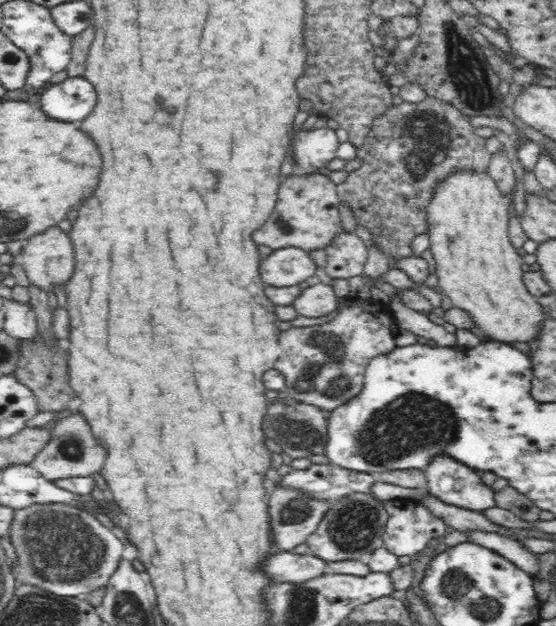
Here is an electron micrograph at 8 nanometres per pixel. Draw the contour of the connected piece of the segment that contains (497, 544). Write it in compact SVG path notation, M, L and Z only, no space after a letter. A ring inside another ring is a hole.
M482 530L465 533L469 542L497 552L507 558L510 564L518 566L531 577L540 572L538 555L523 547L516 540L511 540L508 536L502 536L496 532L483 532Z

